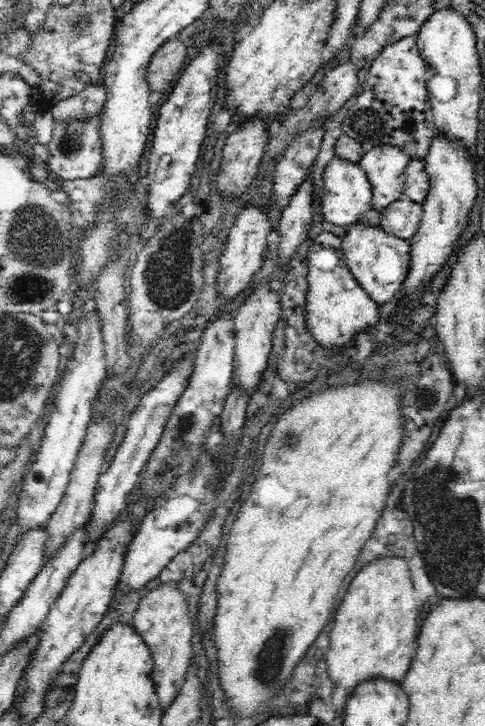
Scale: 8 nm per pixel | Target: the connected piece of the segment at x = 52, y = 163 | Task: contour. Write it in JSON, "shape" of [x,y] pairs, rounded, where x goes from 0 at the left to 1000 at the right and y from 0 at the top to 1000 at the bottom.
{"shape":[[[194,156],[175,164],[148,161],[111,165],[111,179],[105,196],[97,200],[101,209],[97,227],[115,249],[130,247],[179,247],[206,238],[214,229],[214,211],[210,211],[210,185],[206,183],[206,157]]]}

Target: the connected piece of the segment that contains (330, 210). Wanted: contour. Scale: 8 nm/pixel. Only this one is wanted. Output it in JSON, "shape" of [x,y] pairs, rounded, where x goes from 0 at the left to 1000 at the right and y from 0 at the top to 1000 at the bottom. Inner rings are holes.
{"shape":[[[691,213],[666,234],[666,249],[662,292],[668,303],[715,313],[720,309],[738,306],[746,295],[765,288],[767,258],[740,225]]]}

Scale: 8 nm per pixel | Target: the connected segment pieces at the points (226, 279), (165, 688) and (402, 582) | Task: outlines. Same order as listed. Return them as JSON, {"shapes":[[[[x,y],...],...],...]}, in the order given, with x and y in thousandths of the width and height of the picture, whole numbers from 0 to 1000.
{"shapes":[[[[507,281],[503,287],[495,287],[495,292],[487,296],[480,310],[470,318],[466,343],[458,346],[454,354],[454,380],[449,380],[449,397],[458,405],[466,405],[470,410],[482,410],[491,402],[499,402],[511,395],[520,380],[530,372],[536,372],[544,358],[544,348],[551,346],[553,322],[561,317],[561,306],[548,295],[546,289],[536,287],[536,281]]],[[[363,804],[322,806],[315,811],[305,811],[287,825],[272,861],[285,873],[293,875],[309,894],[309,902],[318,908],[311,930],[330,971],[342,978],[357,968],[367,952],[375,950],[377,941],[384,939],[386,920],[400,905],[396,879],[402,862],[396,861],[384,820]]],[[[821,766],[775,769],[751,778],[751,782],[734,791],[689,850],[689,865],[680,873],[680,895],[672,904],[676,928],[691,946],[695,941],[705,941],[718,959],[742,939],[755,939],[763,934],[792,931],[798,937],[827,942],[845,923],[845,912],[858,895],[858,879],[862,879],[862,832],[854,824],[854,804],[841,785],[841,774]]]]}

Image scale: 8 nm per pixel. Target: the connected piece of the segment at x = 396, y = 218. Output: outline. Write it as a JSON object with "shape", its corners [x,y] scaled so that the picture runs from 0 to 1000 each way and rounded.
{"shape":[[[829,266],[827,273],[786,291],[784,310],[796,320],[804,320],[821,328],[845,331],[866,311],[870,295],[868,281],[852,278],[837,266]]]}

